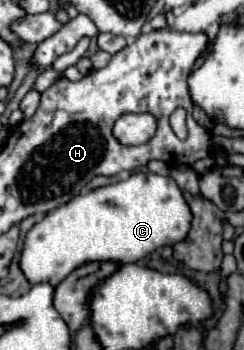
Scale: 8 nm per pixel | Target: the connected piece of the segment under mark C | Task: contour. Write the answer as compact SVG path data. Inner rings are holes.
M134 172L128 180L78 194L68 204L44 216L26 236L20 268L26 278L58 286L74 268L86 262L138 262L160 246L186 238L192 222L184 192L170 176Z

